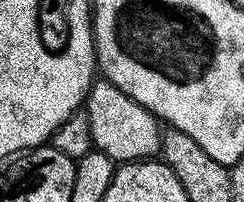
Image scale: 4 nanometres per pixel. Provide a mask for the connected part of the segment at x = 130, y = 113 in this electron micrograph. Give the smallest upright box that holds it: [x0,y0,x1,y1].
[84,80,162,164]

